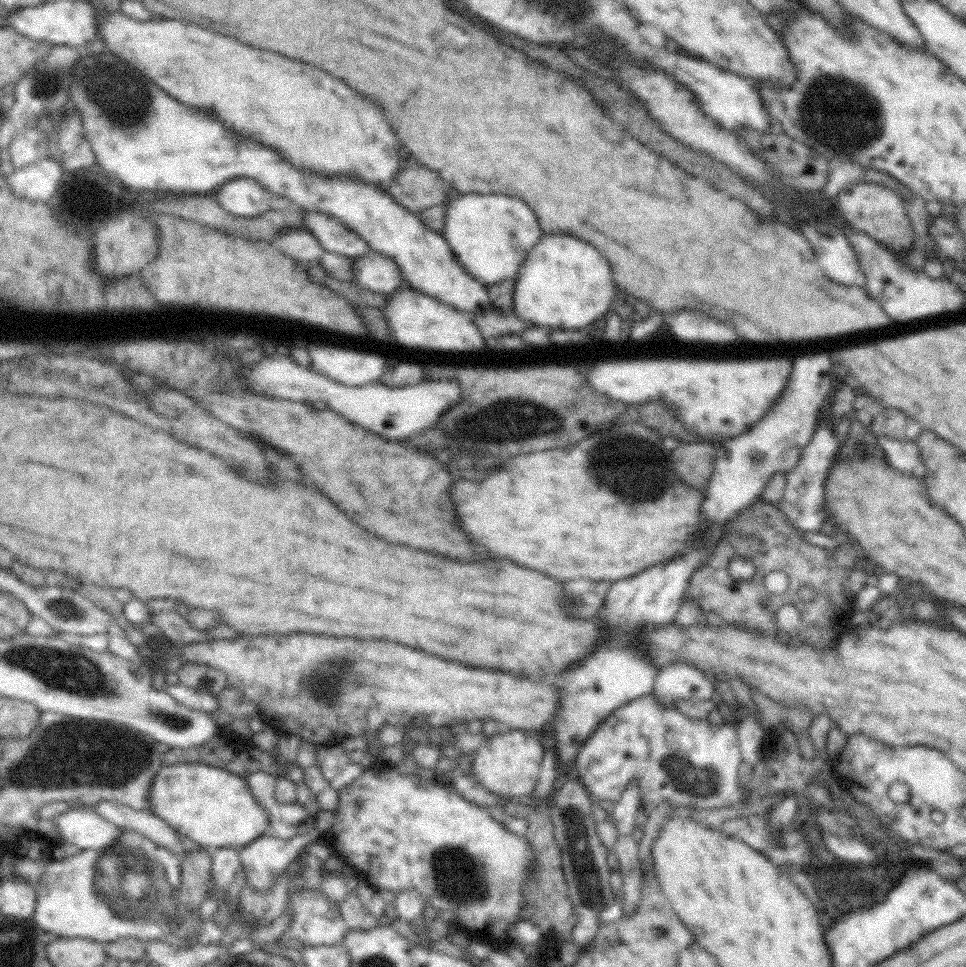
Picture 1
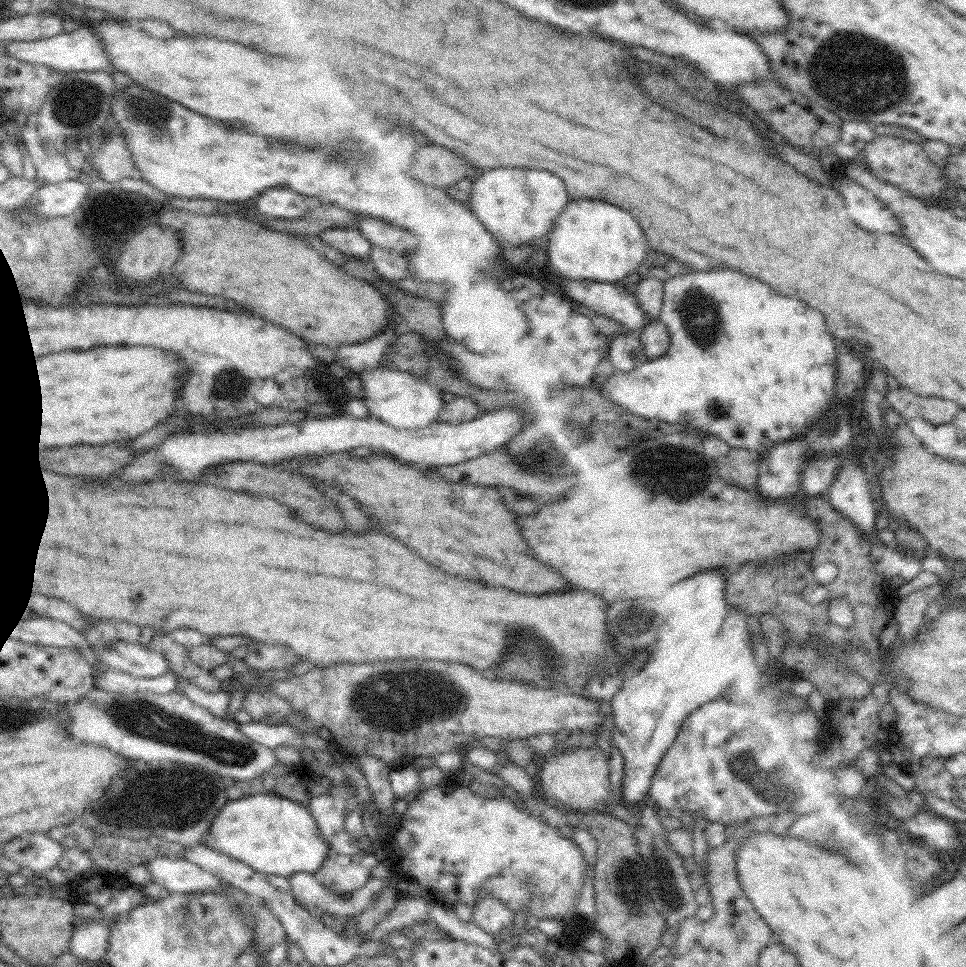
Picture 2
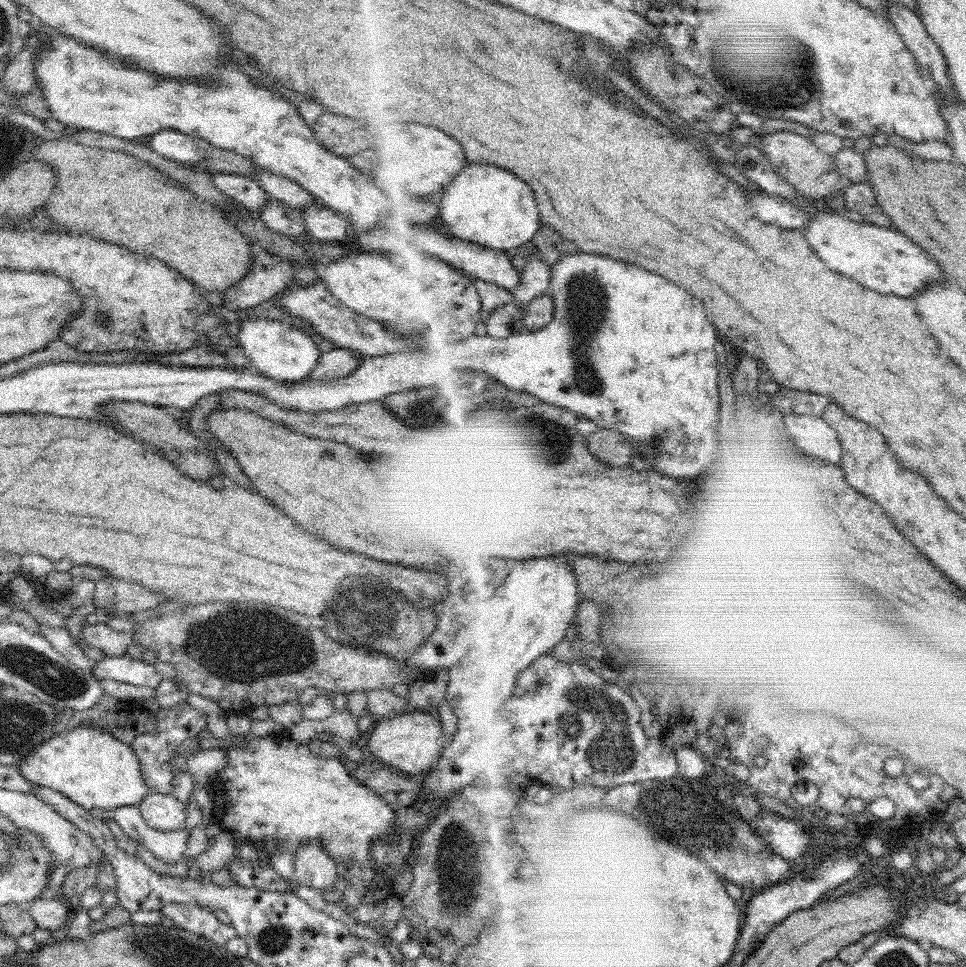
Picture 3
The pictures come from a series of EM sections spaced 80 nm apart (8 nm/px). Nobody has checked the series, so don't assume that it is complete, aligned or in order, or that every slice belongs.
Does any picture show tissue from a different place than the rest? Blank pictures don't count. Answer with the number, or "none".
none

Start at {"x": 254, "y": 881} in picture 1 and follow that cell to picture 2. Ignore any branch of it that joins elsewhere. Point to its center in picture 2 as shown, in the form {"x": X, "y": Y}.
{"x": 340, "y": 874}

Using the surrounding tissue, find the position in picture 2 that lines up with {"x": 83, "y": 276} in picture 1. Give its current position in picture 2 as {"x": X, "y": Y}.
{"x": 121, "y": 270}

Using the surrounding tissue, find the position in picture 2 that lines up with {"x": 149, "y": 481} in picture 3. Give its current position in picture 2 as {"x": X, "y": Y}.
{"x": 293, "y": 543}

